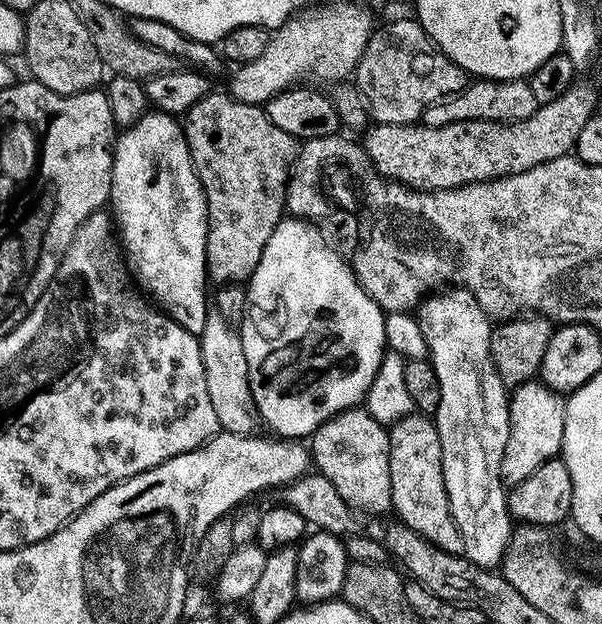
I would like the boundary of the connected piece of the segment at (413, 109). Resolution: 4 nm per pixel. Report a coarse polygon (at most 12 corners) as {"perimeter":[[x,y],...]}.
{"perimeter":[[415,19],[379,26],[354,74],[369,118],[419,122],[469,74]]}

